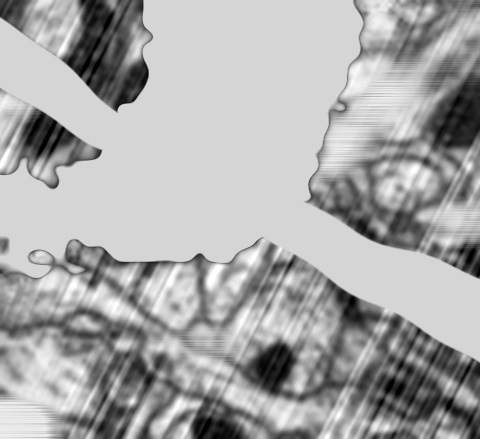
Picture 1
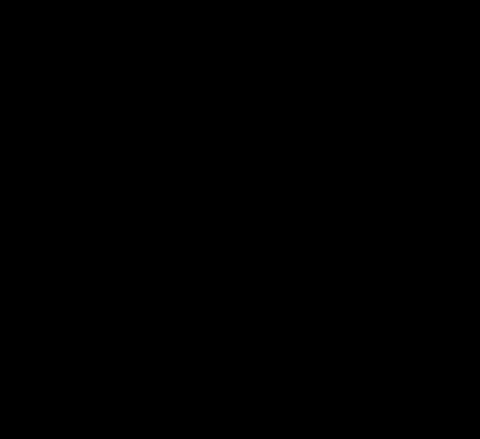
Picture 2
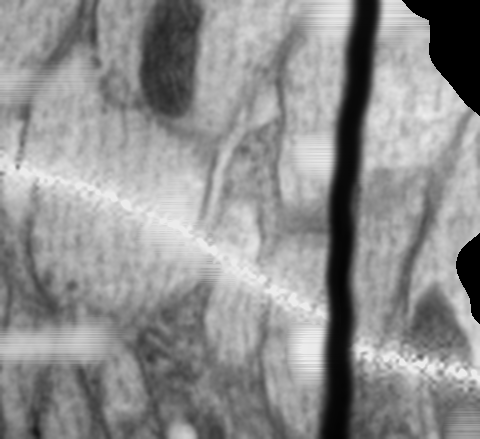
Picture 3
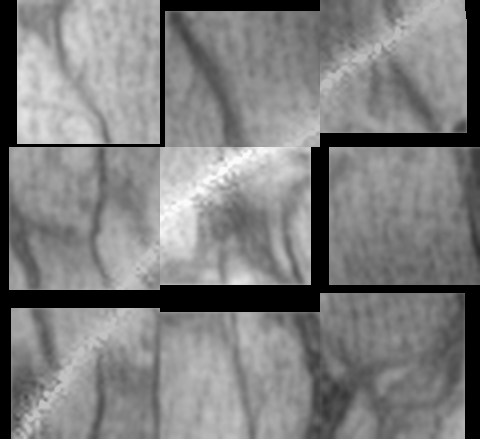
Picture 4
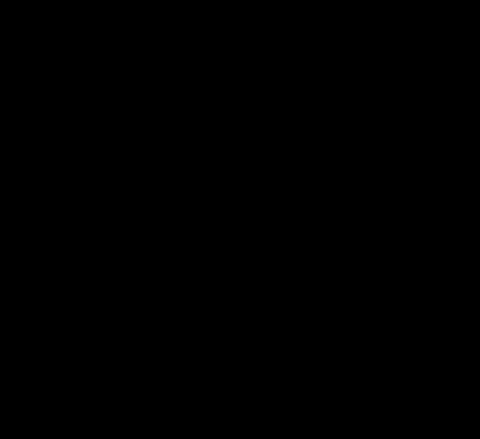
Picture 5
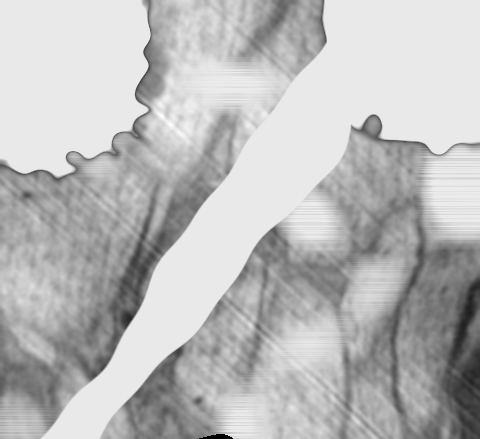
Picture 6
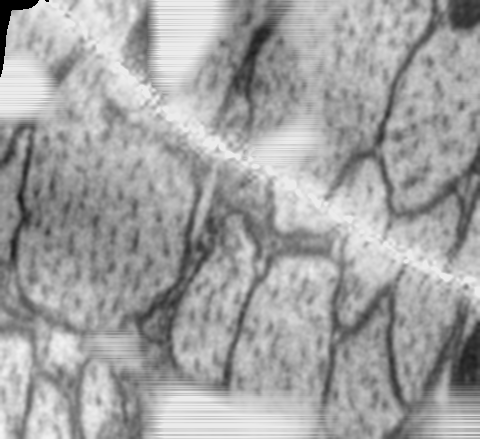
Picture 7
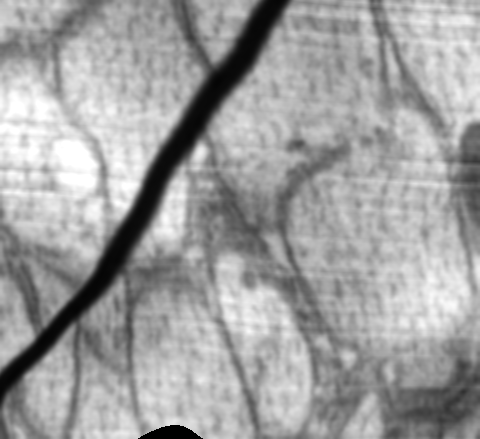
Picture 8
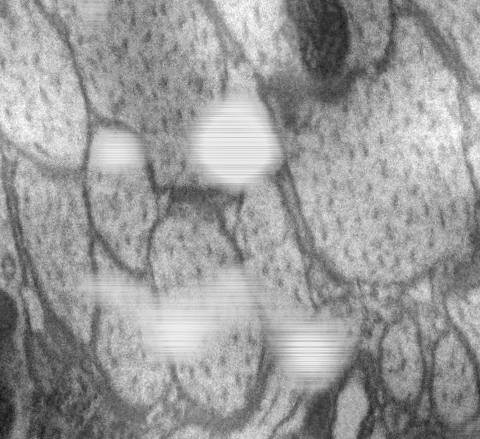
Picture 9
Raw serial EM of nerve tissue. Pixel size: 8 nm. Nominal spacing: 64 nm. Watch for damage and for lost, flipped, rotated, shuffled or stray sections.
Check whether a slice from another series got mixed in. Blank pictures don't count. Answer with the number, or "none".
1

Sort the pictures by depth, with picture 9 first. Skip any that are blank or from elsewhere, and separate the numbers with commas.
9, 3, 7, 6, 4, 8

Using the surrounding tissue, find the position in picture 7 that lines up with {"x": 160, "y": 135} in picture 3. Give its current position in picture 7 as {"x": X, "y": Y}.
{"x": 157, "y": 140}

